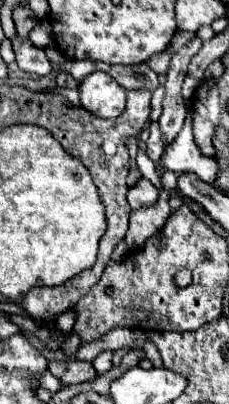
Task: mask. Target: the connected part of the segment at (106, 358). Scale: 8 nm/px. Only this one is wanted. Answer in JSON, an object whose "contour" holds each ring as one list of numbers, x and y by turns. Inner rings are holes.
{"contour":[[103,351,103,353,93,361,93,367,97,369,97,373,99,373,99,375,107,373,107,371,113,367,111,359,113,359,113,351]]}

